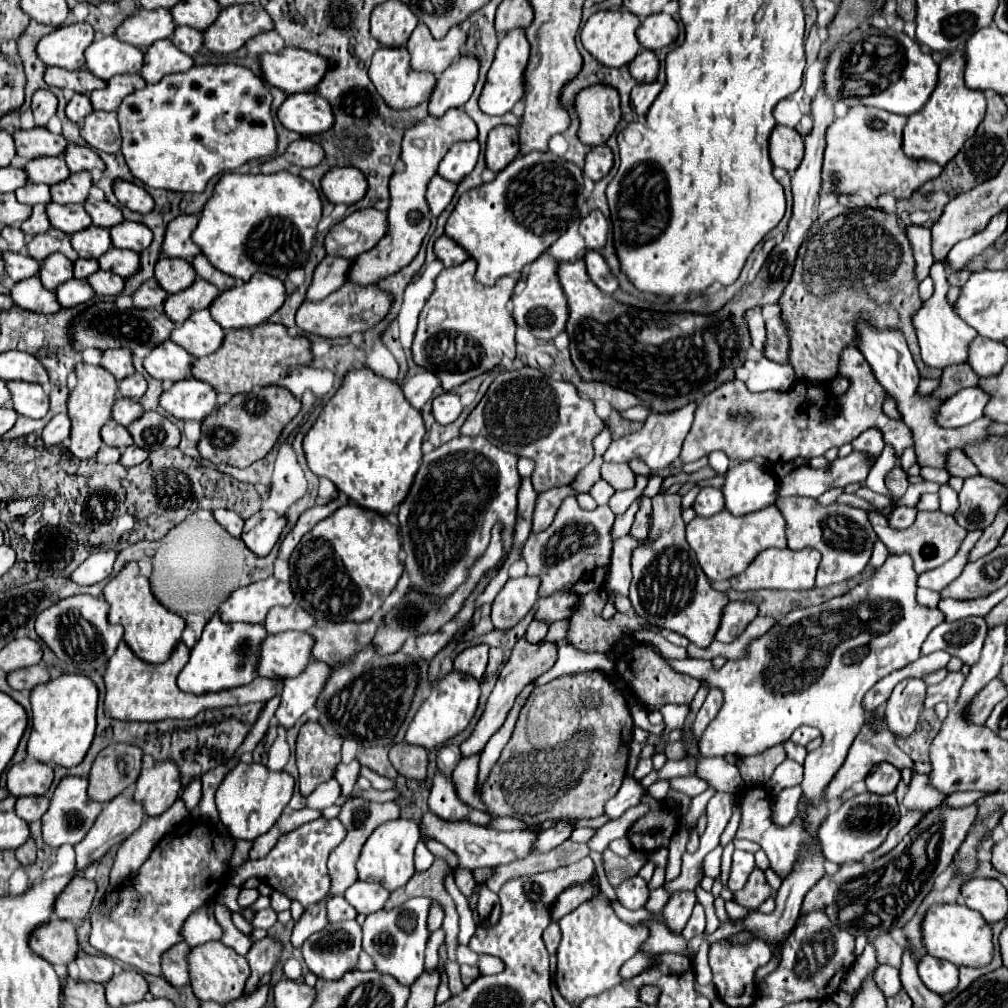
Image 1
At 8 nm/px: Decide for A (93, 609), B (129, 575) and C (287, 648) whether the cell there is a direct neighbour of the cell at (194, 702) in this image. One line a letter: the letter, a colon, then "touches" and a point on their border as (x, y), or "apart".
A: touches (113, 652)
B: touches (144, 659)
C: touches (266, 677)

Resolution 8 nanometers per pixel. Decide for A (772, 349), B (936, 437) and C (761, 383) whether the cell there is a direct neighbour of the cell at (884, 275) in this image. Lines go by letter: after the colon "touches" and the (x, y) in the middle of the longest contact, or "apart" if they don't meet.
A: touches (787, 339)
B: touches (888, 329)
C: touches (793, 370)

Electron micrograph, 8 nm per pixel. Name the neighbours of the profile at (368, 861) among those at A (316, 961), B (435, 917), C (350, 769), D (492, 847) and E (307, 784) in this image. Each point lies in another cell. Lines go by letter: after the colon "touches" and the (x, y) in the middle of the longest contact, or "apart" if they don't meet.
A: apart
B: apart
C: apart
D: touches (420, 831)
E: apart

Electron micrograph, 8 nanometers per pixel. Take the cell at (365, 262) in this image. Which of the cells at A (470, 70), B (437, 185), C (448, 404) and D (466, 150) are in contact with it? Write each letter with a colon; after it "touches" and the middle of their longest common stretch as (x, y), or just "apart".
A: touches (445, 112)
B: touches (426, 193)
C: apart
D: touches (448, 151)

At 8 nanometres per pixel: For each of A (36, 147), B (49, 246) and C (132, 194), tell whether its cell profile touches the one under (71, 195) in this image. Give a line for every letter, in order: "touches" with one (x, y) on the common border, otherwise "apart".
A: apart
B: apart
C: apart

